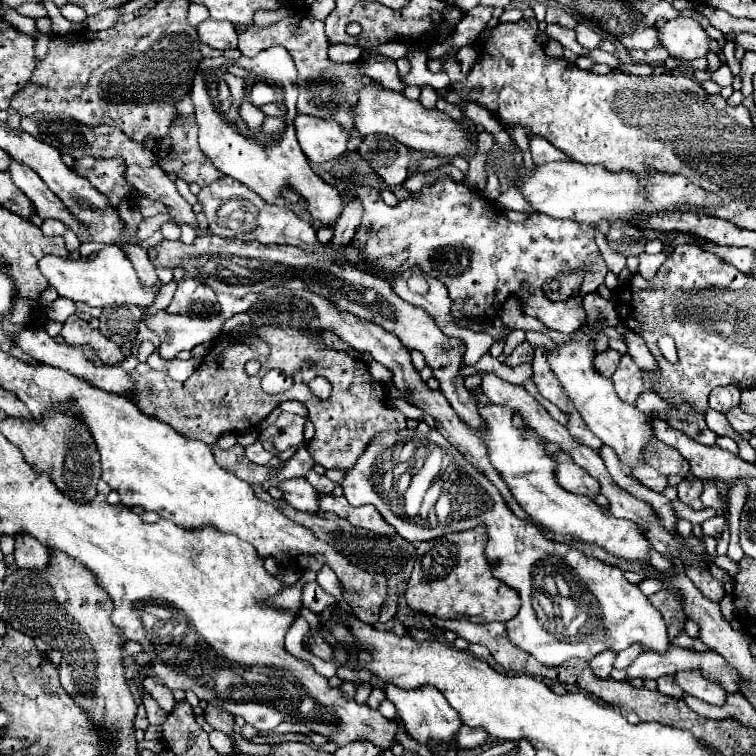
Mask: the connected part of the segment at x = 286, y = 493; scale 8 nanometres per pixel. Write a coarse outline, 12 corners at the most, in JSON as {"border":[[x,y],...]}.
{"border":[[307,479],[279,485],[283,499],[301,511],[319,511]]}

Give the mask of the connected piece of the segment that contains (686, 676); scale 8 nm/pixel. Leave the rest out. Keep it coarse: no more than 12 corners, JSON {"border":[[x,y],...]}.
{"border":[[699,671],[677,673],[685,693],[711,705],[727,701],[727,689],[699,675]]}

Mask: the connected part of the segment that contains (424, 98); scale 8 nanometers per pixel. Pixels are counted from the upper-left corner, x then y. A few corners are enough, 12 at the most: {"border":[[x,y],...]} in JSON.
{"border":[[431,85],[421,87],[421,101],[433,109],[437,101],[437,91]]}

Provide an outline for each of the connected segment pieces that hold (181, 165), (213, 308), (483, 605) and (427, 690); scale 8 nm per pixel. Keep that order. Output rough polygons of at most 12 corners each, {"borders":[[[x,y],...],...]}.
{"borders":[[[193,115],[177,117],[155,159],[201,187],[221,179],[199,151]],[[185,275],[167,311],[215,317],[219,303],[211,289]],[[487,527],[417,545],[411,609],[509,621],[517,591],[487,567]],[[385,687],[431,753],[449,751],[463,725],[435,687]]]}

